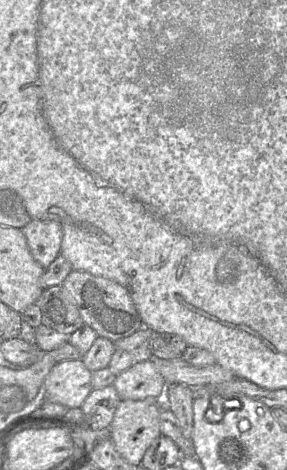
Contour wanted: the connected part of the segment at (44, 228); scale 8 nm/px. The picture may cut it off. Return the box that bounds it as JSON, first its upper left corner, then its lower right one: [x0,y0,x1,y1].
[22,219,62,269]

